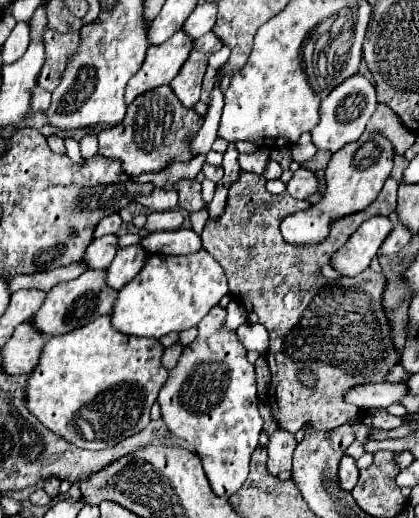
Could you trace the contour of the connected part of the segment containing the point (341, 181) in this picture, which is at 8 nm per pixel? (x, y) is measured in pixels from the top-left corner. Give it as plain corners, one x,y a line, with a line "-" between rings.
363,132
363,136
357,142
345,144
345,148
341,148
339,152
333,154
333,158
325,170
325,178
327,178
325,198
319,200
317,204
313,204
305,212
287,216
281,224
283,238
289,244
317,244
317,242
325,240
325,236
329,234
329,224
335,218
359,212
377,198
379,190
383,188
383,182
391,174
393,156
395,156
395,148
393,148
391,140
379,132

